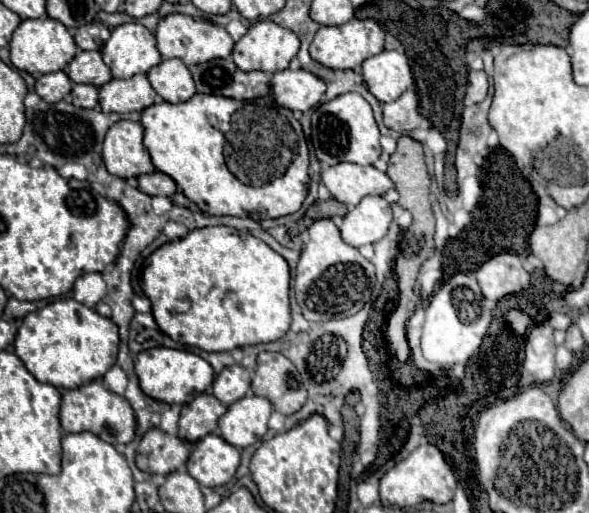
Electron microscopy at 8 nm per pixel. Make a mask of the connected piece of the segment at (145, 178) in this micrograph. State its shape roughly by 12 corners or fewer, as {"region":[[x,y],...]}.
{"region":[[159,170],[139,176],[149,196],[173,196],[177,184]]}

